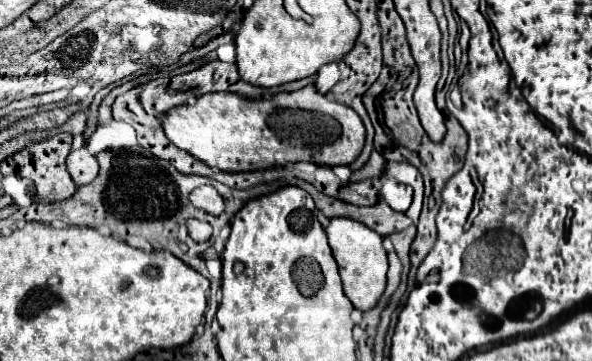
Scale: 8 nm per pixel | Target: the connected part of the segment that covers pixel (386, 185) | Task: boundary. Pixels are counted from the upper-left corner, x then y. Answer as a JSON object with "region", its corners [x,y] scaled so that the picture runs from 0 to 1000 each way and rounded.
{"region":[[[654,490],[654,496],[644,501],[644,546],[660,579],[684,590],[691,579],[691,568],[694,568],[698,524],[691,512],[671,507],[667,496]]]}

